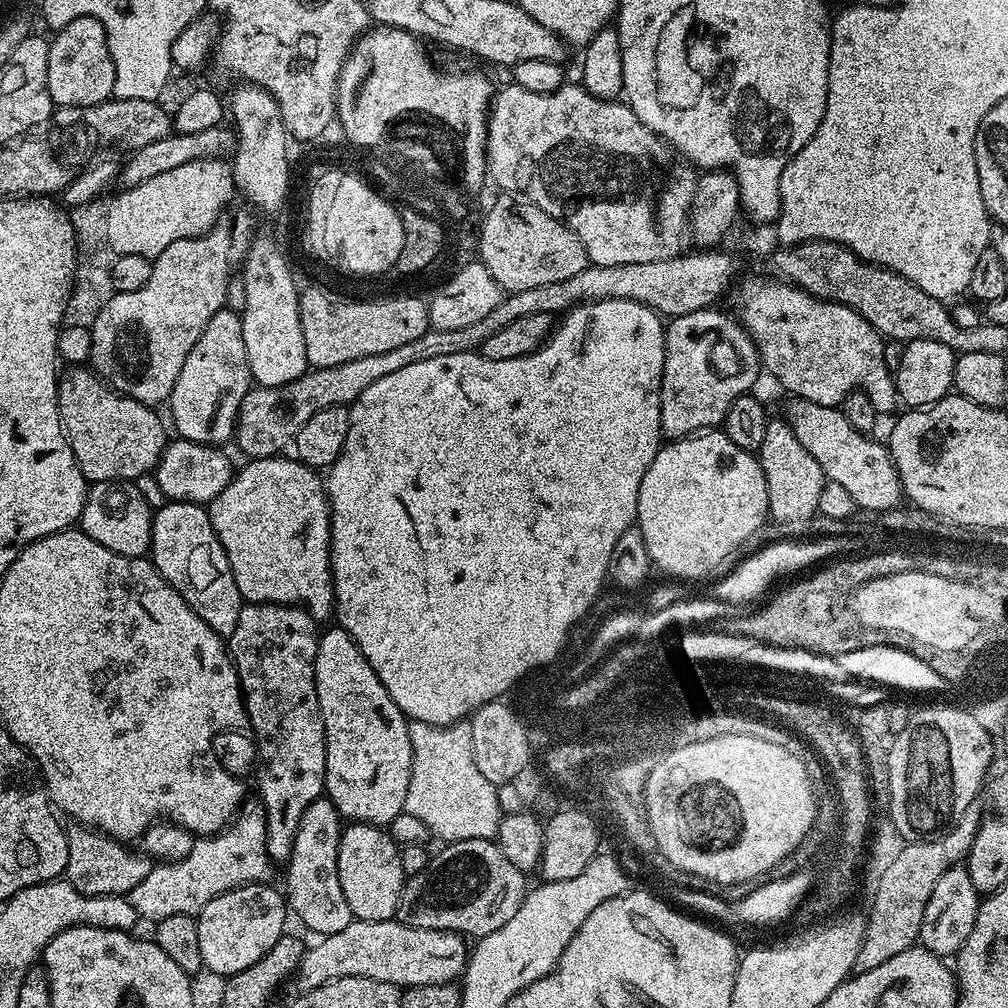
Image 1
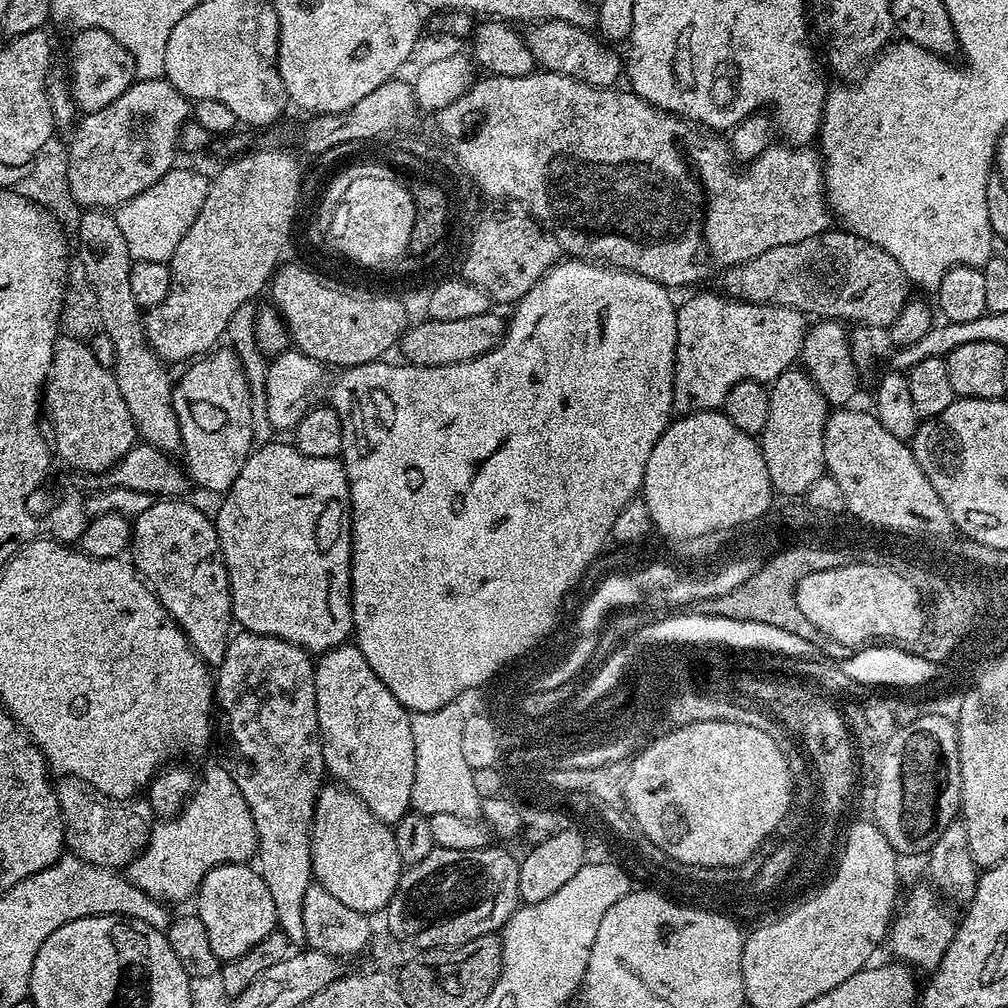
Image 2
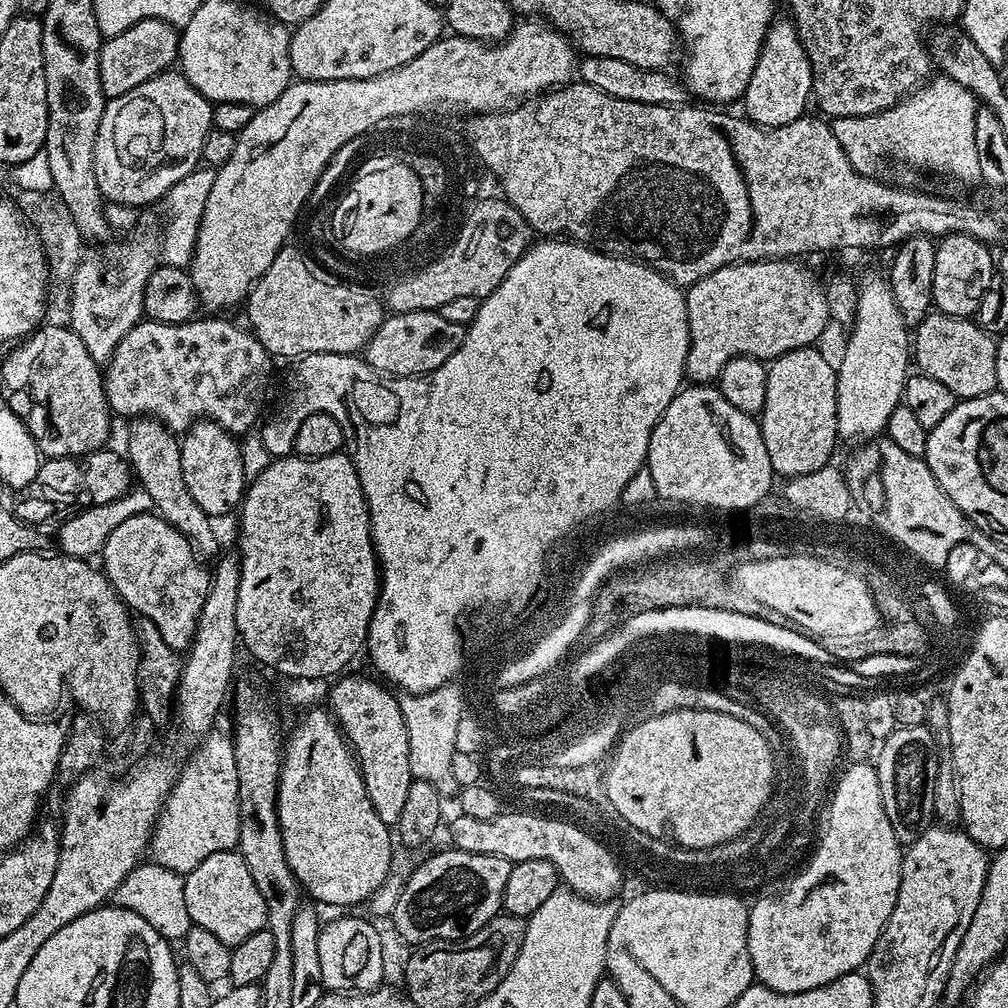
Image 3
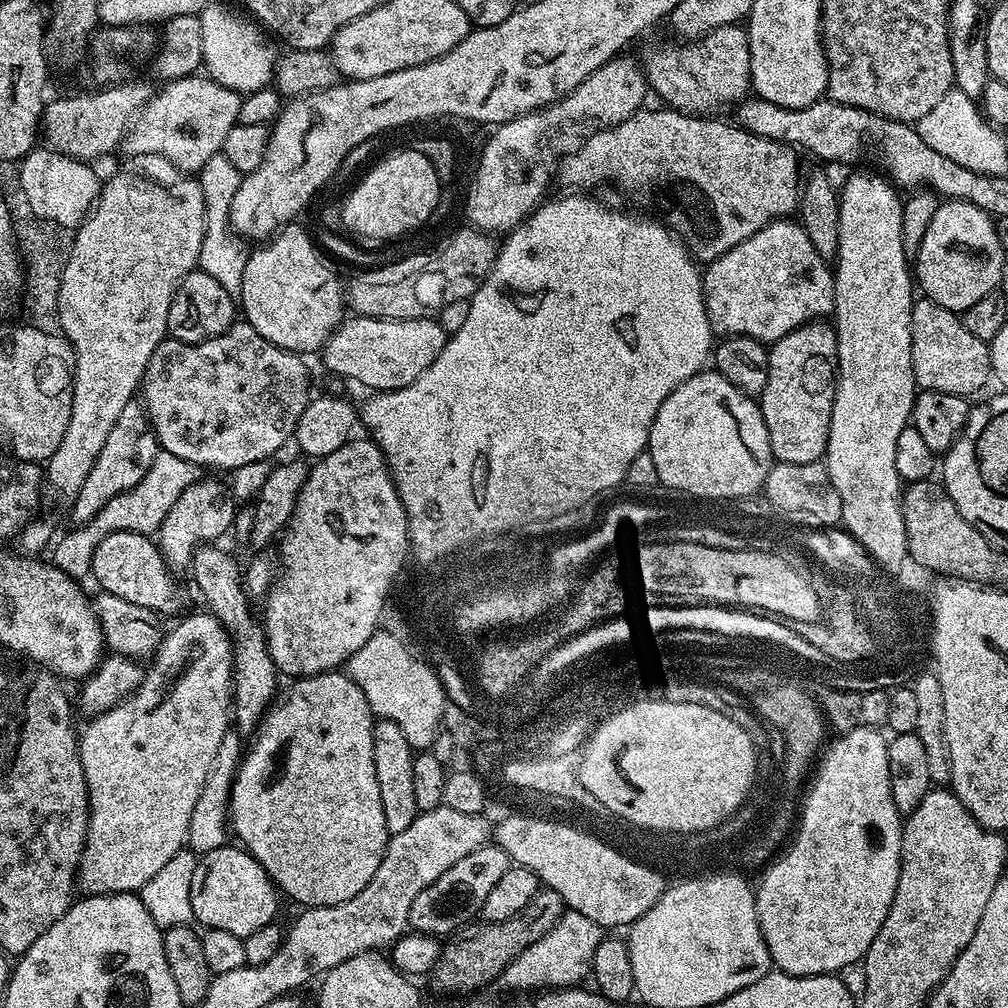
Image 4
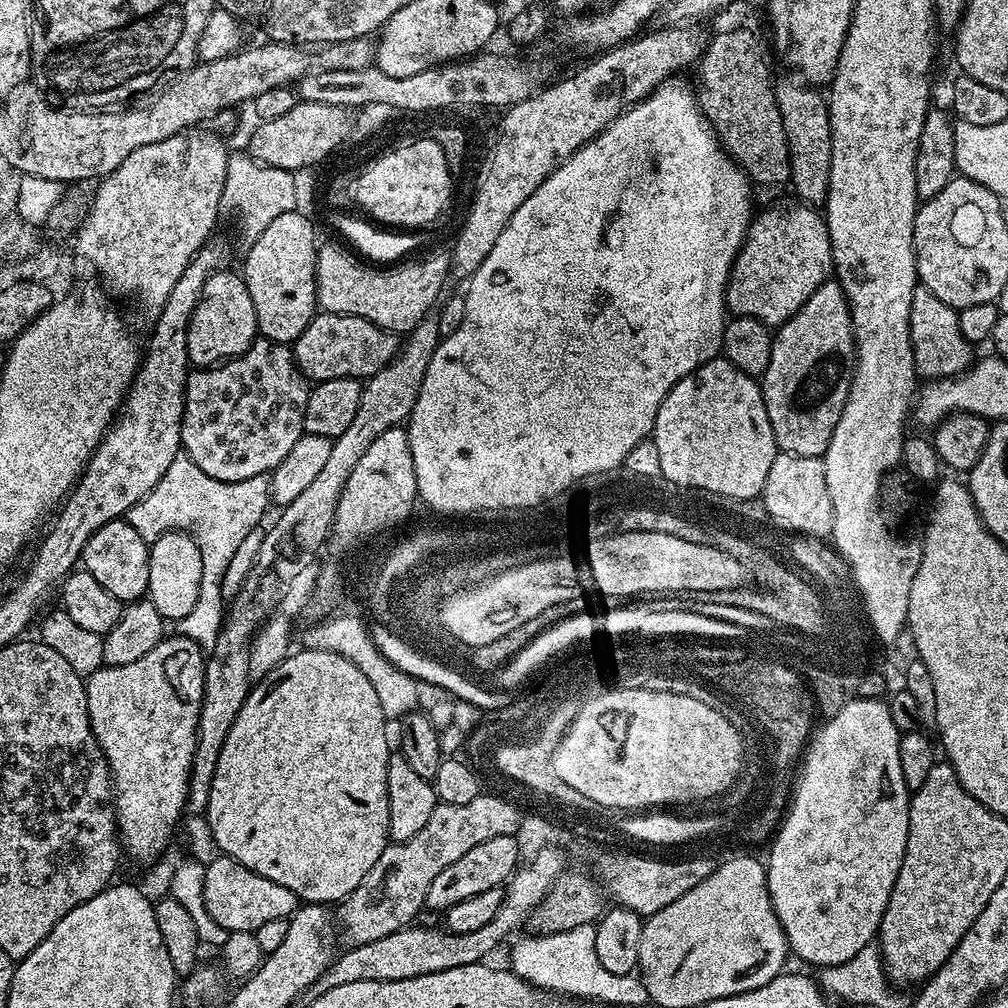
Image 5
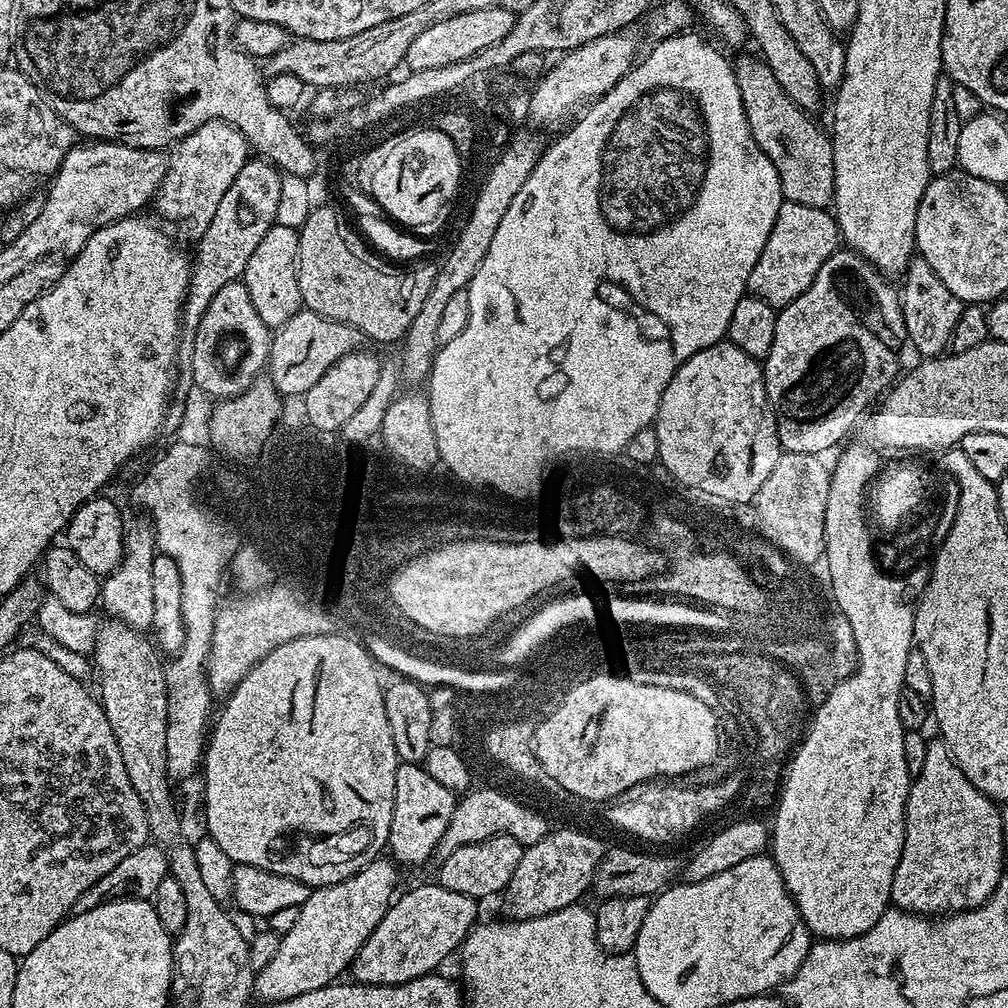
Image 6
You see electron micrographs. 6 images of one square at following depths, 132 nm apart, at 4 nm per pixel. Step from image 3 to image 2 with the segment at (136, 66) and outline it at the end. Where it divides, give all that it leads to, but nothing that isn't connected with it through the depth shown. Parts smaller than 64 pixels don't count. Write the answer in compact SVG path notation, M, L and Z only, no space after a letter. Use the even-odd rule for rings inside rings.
M81 28L75 33L68 48L68 73L72 89L72 100L81 113L90 113L110 106L116 98L122 98L136 80L136 59L106 30Z

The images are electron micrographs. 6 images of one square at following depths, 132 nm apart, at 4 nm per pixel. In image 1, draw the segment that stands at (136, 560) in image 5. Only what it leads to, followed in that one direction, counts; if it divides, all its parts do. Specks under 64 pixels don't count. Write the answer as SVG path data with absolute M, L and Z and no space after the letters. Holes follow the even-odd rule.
M173 500L155 509L150 559L165 582L192 607L202 622L206 622L206 626L210 626L210 630L222 638L234 634L242 607L240 591L234 582L230 562L222 550L222 542L218 542L208 517L207 507Z

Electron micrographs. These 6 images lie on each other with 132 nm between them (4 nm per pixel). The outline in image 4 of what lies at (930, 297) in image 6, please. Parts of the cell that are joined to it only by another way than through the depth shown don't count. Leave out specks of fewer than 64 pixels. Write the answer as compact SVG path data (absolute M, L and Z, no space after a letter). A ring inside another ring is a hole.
M927 298L917 299L912 306L912 365L917 389L926 392L972 398L993 379L992 354L986 341L974 338L957 313Z

